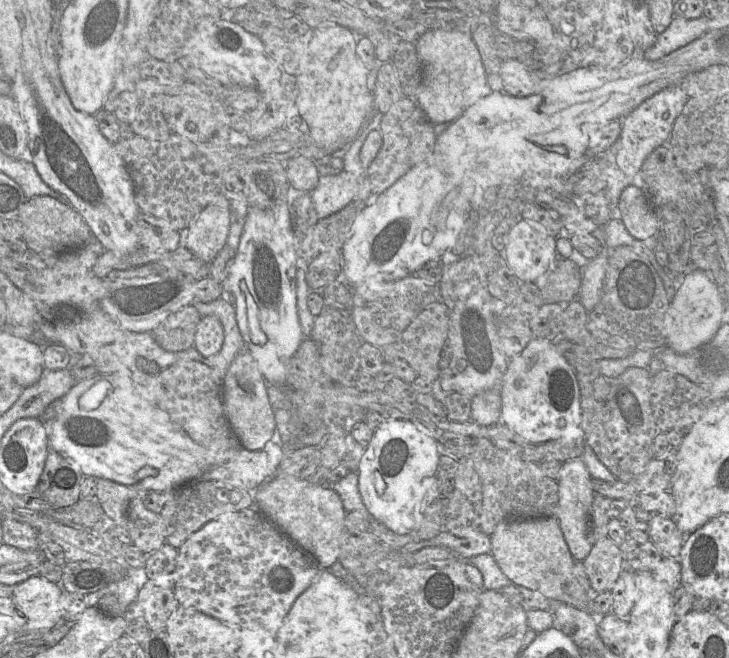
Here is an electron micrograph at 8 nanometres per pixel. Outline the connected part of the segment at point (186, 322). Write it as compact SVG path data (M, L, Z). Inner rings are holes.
M192 305L168 315L152 332L157 344L166 351L184 351L194 347L197 325L202 316Z

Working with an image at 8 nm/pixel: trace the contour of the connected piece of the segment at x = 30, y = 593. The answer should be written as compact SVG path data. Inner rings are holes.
M40 575L14 585L12 600L24 623L15 630L49 631L61 622L61 587Z

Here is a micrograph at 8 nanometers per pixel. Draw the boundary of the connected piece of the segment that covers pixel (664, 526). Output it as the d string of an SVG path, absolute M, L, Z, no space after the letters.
M657 514L647 523L650 540L662 557L679 559L686 535L678 529L674 519Z

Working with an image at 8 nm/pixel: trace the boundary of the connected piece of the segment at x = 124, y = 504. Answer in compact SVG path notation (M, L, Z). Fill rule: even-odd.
M97 478L96 486L96 500L104 514L115 523L124 522L131 501L131 489L104 478Z

